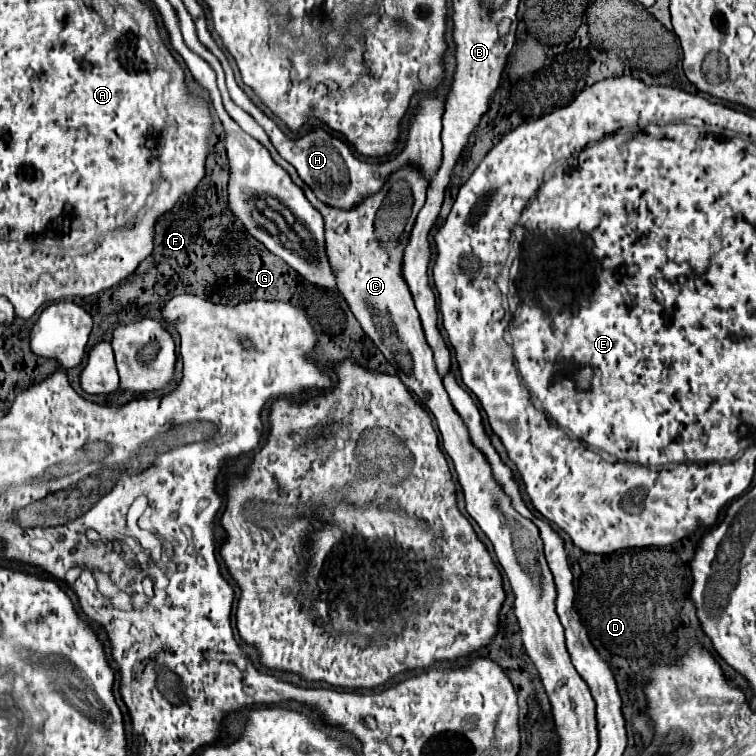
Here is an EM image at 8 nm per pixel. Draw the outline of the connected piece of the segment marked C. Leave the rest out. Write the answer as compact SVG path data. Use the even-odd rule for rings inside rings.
M404 167L394 173L380 193L368 197L360 207L350 211L332 209L320 203L316 197L308 199L312 207L316 207L316 211L320 211L324 217L328 263L336 275L338 291L346 299L364 333L382 351L386 361L400 371L396 373L400 381L414 395L418 395L418 399L436 417L438 429L442 433L444 451L454 461L458 481L464 489L466 511L492 541L498 563L502 565L516 593L514 613L522 629L524 649L538 669L540 681L552 705L556 727L596 727L594 699L590 695L588 685L574 669L566 651L564 627L556 615L554 605L556 585L542 553L540 531L530 519L522 517L512 507L508 495L494 479L492 467L488 467L488 459L484 459L484 453L480 453L478 447L474 447L474 443L468 439L468 427L464 427L464 421L460 419L460 415L456 415L456 409L448 399L448 393L436 371L432 349L424 339L424 329L414 307L412 293L408 291L408 285L402 279L400 267L404 247L408 245L408 235L414 227L416 215L426 201L426 179L422 177L422 173L410 173L410 169L412 167ZM414 181L420 183L418 199L412 193L412 189L416 189ZM378 211L382 215L382 221L388 223L386 233L376 231ZM378 321L390 321L390 325L380 325Z

